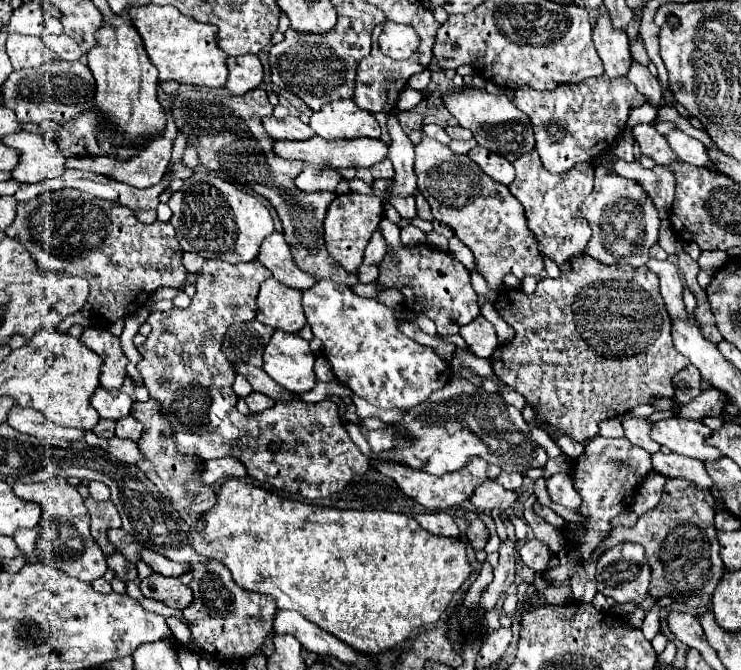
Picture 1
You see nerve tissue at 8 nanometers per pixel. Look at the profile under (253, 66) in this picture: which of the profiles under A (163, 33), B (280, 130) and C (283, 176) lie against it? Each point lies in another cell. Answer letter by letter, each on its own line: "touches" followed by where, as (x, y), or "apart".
A: touches (227, 69)
B: apart
C: touches (245, 92)

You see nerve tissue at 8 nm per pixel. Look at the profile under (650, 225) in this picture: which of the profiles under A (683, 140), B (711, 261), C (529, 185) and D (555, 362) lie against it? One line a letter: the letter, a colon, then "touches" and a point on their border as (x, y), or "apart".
A: apart
B: apart
C: touches (581, 212)
D: touches (598, 261)

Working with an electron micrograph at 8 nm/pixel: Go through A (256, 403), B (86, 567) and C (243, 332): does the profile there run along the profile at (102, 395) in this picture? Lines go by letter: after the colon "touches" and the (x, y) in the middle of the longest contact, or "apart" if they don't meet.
A: apart
B: apart
C: apart

